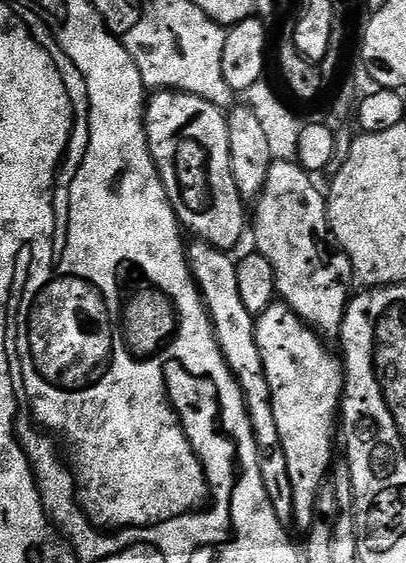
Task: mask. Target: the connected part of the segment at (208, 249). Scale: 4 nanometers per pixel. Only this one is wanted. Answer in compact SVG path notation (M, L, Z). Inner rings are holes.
M191 243L188 248L190 273L198 283L202 301L210 315L210 321L216 334L216 342L224 354L224 362L232 370L236 382L242 391L242 401L246 403L246 413L256 438L256 450L260 462L260 478L264 481L264 494L276 510L276 518L288 530L295 527L294 507L292 506L292 477L288 475L288 458L284 458L284 446L280 442L280 430L276 427L276 414L272 414L272 390L264 374L264 362L260 362L260 350L256 346L254 333L255 317L244 310L244 301L240 299L240 290L236 283L238 265L229 251L214 248L211 244Z

